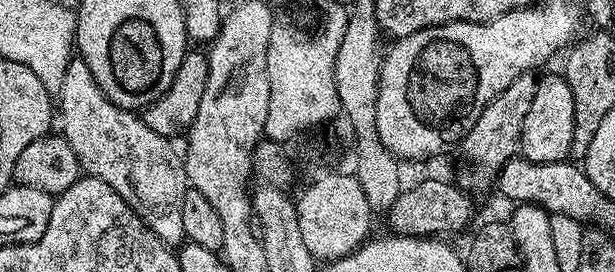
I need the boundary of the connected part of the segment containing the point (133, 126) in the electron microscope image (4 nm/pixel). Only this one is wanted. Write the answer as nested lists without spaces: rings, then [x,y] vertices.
[[[81,56],[71,57],[68,68],[64,72],[64,80],[60,84],[60,88],[56,92],[56,110],[60,115],[60,122],[62,118],[62,127],[60,133],[62,137],[68,140],[68,144],[72,144],[72,152],[76,152],[78,163],[82,165],[83,171],[89,177],[99,178],[104,180],[104,184],[108,184],[108,188],[112,188],[116,192],[116,196],[120,196],[128,204],[128,208],[132,208],[132,212],[136,212],[136,216],[140,221],[146,225],[147,230],[152,231],[160,241],[166,243],[171,248],[177,248],[182,245],[186,238],[184,232],[184,196],[188,189],[186,181],[186,164],[183,155],[174,147],[175,143],[171,139],[160,136],[160,132],[152,132],[152,128],[148,128],[148,124],[144,124],[144,120],[133,110],[125,110],[117,106],[112,100],[108,98],[105,92],[102,91],[100,84],[96,82],[96,76],[92,74],[90,68]]]

